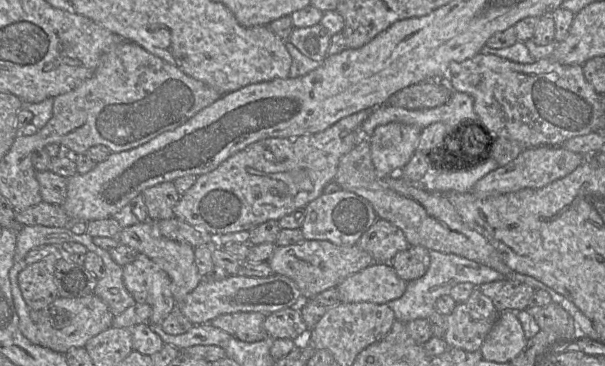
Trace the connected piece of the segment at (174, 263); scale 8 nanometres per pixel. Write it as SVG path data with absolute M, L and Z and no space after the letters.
M150 221L139 222L133 226L123 228L119 236L119 242L135 249L140 254L146 255L167 273L171 280L172 295L176 302L176 308L203 279L195 264L195 248L185 242L178 242L163 237Z

